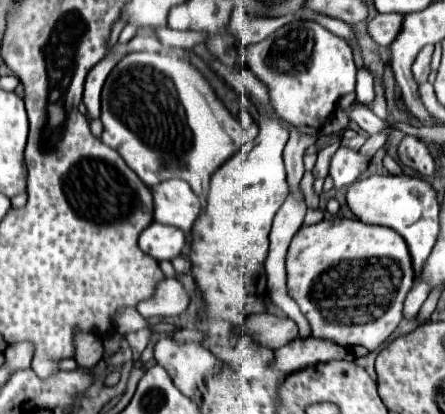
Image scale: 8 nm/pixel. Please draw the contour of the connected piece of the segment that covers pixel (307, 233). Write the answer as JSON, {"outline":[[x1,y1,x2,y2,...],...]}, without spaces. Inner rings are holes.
{"outline":[[328,217,316,225,302,227,290,243,286,273,288,295,308,319,312,337,332,339,344,347,364,345,368,351,378,349,402,321,406,293,414,287,414,265,404,239,388,227,364,225,358,219,346,217]]}

